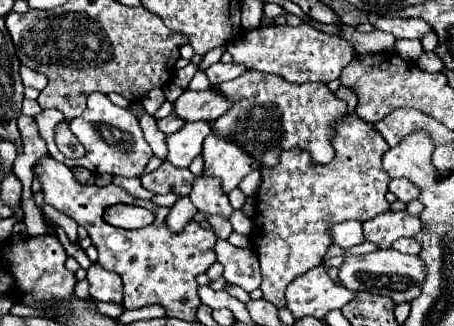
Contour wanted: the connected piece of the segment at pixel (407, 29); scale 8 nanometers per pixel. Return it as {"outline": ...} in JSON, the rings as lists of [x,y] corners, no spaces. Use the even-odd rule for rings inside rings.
{"outline":[[[380,17],[374,27],[392,33],[396,39],[422,39],[432,29],[424,19],[386,19],[386,17]]]}

